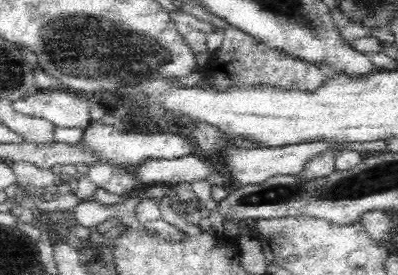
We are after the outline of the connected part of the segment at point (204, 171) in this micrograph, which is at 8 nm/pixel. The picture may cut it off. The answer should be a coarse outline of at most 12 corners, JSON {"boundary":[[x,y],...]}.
{"boundary":[[193,155],[153,159],[142,170],[147,184],[191,184],[216,167]]}

